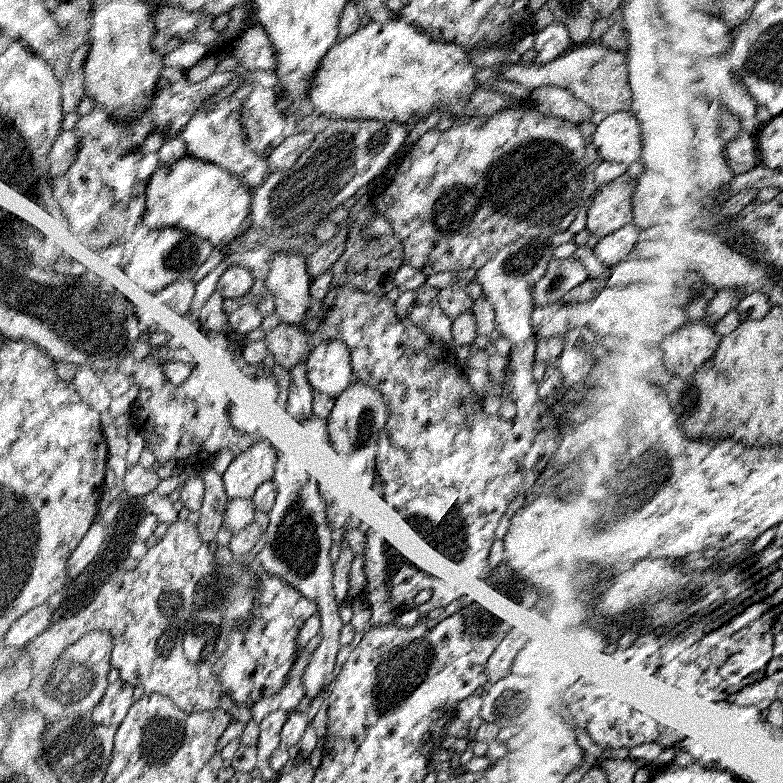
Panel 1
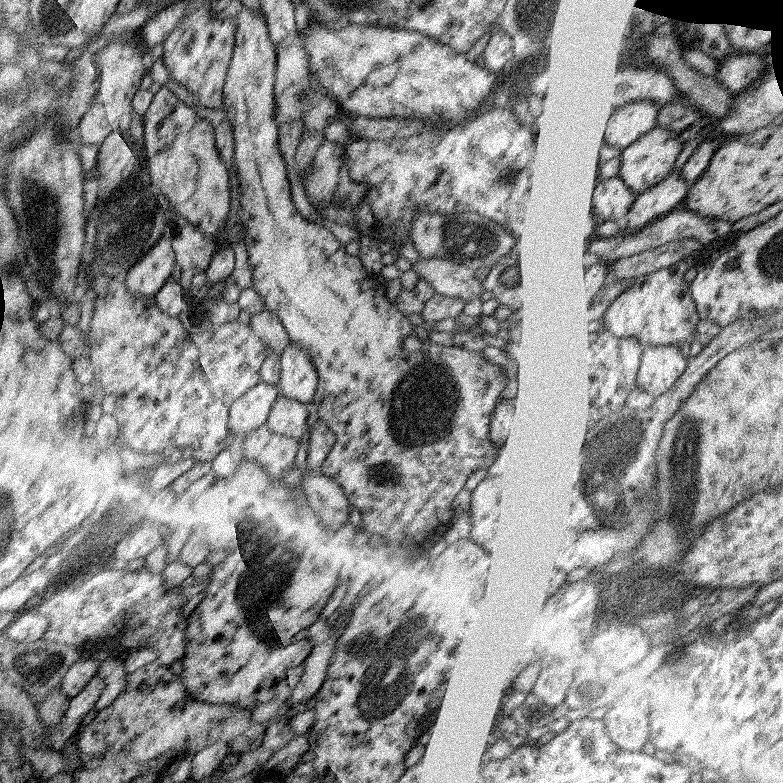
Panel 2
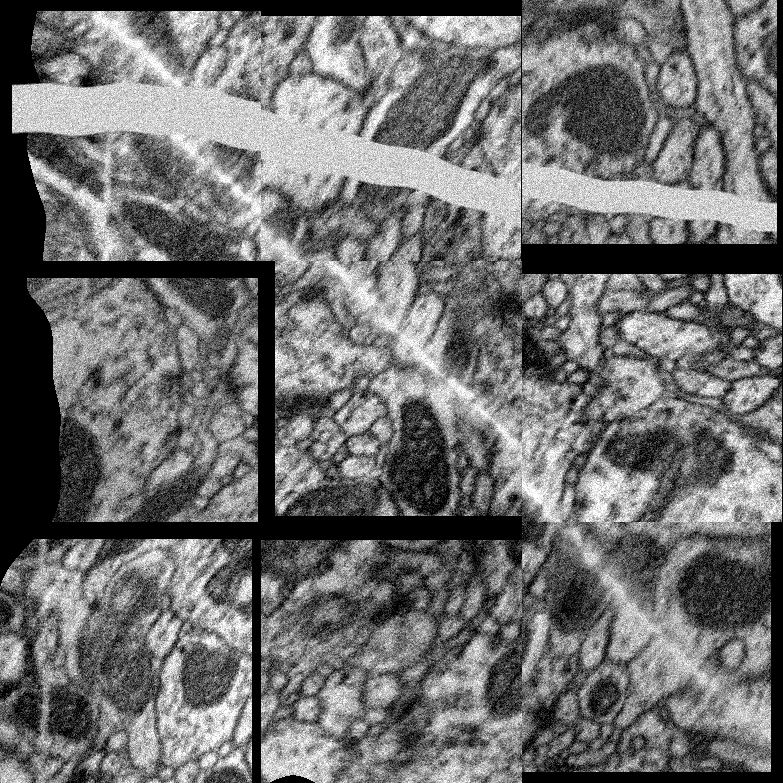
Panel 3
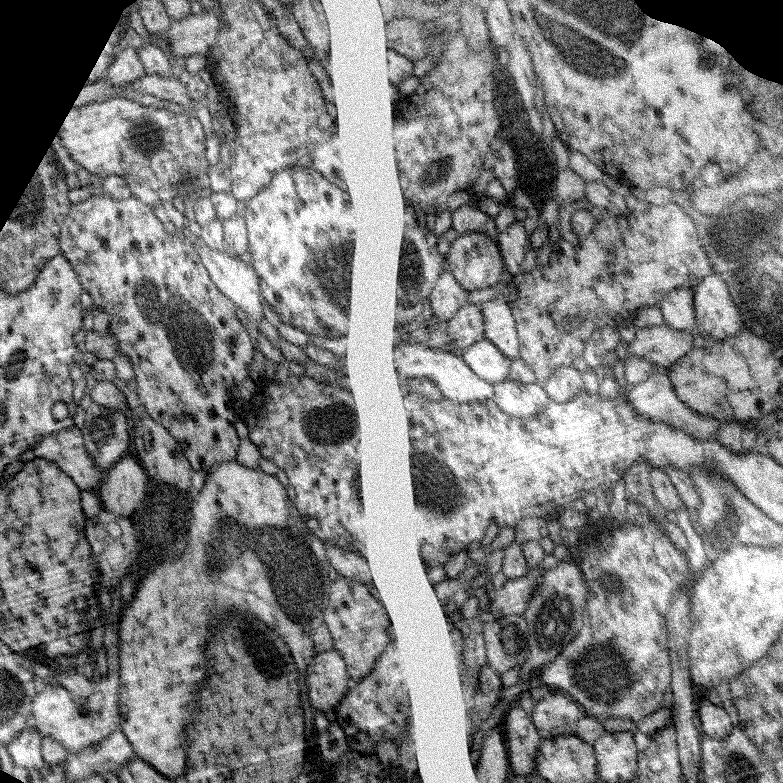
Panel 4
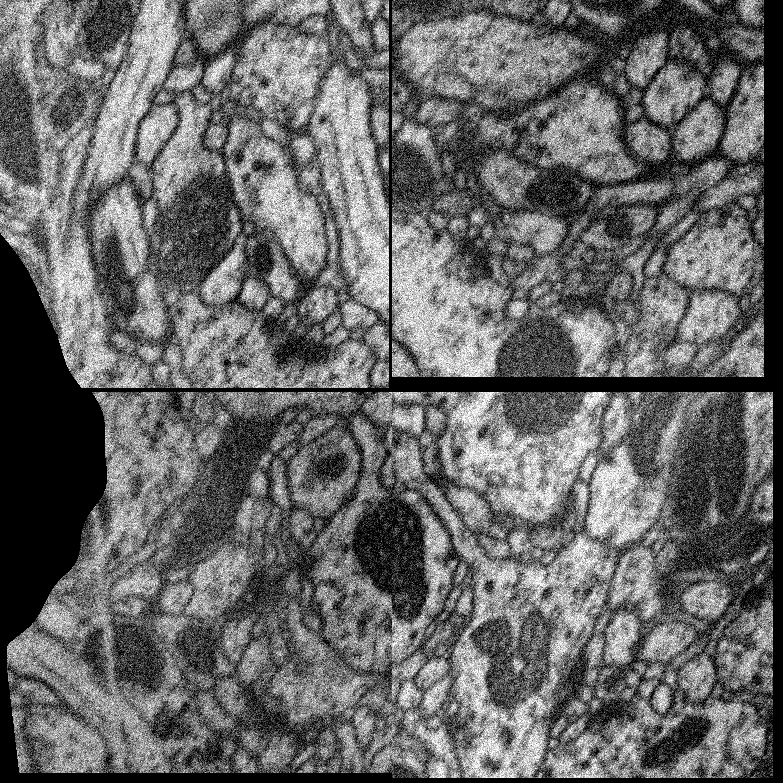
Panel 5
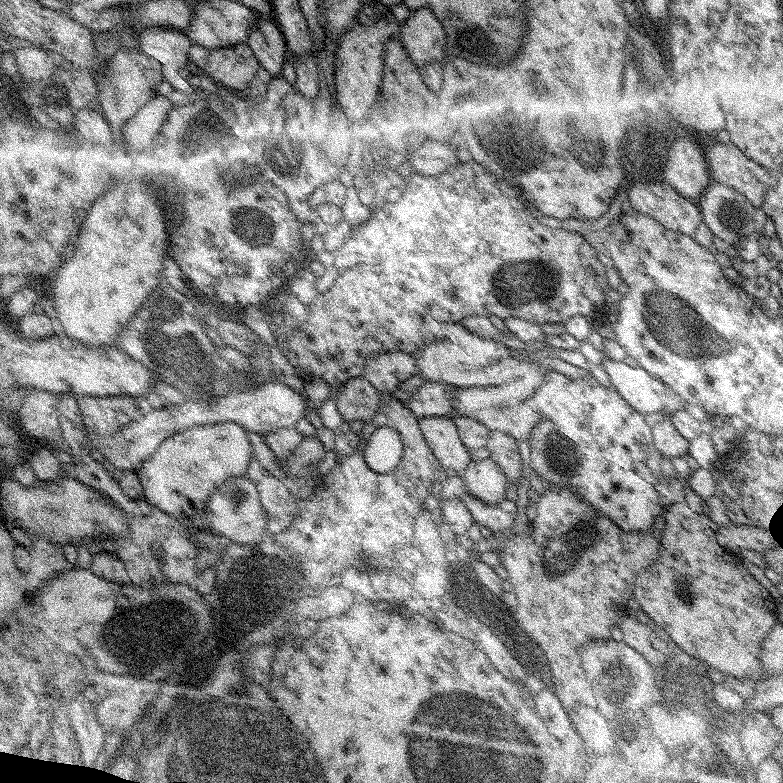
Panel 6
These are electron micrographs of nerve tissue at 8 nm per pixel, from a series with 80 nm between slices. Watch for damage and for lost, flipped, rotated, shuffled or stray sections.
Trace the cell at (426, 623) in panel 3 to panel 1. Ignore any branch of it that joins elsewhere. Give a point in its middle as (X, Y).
(289, 699)

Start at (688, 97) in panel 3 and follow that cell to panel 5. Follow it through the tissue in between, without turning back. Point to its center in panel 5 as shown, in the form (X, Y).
(650, 54)

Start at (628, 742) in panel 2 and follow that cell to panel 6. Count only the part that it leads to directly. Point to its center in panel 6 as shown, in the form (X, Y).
(728, 164)

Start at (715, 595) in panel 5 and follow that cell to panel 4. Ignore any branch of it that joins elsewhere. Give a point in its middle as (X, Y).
(123, 485)

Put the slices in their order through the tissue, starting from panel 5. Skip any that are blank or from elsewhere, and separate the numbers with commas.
5, 2, 4, 6, 1, 3

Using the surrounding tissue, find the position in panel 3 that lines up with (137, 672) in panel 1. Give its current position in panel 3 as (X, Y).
(190, 604)

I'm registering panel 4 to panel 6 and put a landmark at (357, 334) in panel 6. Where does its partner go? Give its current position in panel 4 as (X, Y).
(551, 449)

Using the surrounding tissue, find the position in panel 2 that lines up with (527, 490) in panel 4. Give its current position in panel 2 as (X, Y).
(375, 321)

